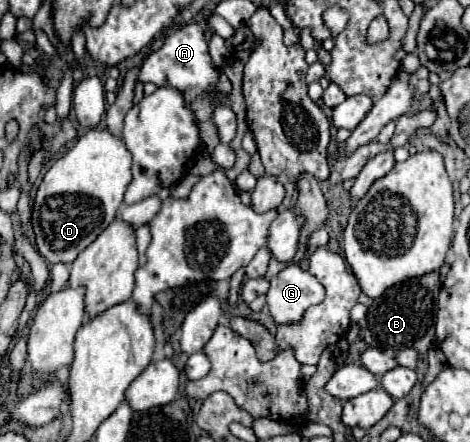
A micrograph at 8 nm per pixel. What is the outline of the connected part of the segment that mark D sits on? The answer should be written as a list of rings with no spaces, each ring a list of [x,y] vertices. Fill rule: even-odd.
[[[89,128],[81,138],[77,138],[73,148],[69,148],[59,160],[49,166],[35,192],[33,230],[39,254],[49,264],[73,262],[79,252],[85,250],[115,220],[115,214],[127,192],[127,184],[131,184],[131,152],[127,152],[123,140],[107,132],[107,128]]]

